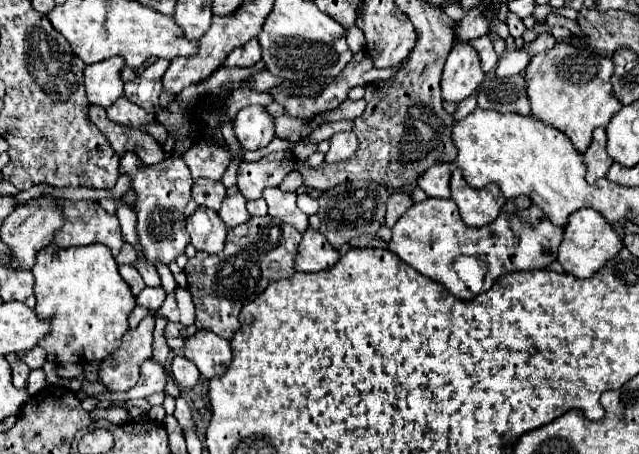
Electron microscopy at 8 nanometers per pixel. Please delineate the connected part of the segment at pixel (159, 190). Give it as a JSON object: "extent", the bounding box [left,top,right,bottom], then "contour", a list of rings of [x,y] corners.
{"extent":[120,153,194,265],"contour":[[[128,153],[120,159],[120,171],[132,175],[132,189],[138,195],[134,203],[134,209],[138,213],[138,237],[146,257],[154,265],[168,265],[176,261],[176,257],[182,255],[190,243],[190,235],[184,227],[184,207],[190,201],[190,189],[194,183],[188,165],[180,157],[172,157],[162,163],[138,169],[138,155]]]}

